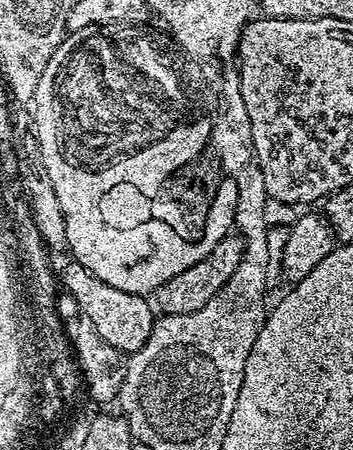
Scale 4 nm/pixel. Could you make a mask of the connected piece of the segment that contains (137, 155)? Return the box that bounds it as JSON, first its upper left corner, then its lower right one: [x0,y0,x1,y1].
[31,26,237,297]

